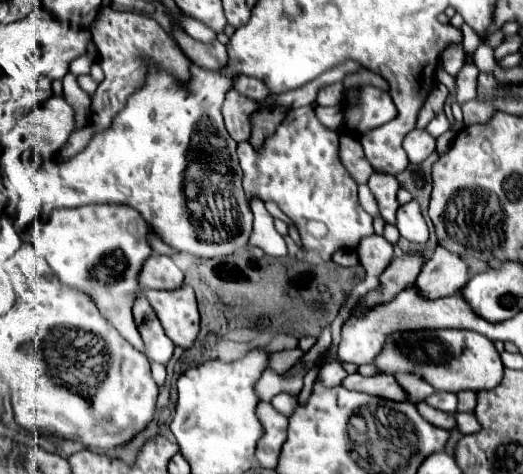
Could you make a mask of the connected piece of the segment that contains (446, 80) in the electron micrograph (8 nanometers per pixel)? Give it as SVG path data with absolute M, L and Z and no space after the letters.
M438 67L438 69L436 69L436 77L438 77L438 81L440 81L440 83L444 83L444 85L446 85L451 91L450 97L446 101L446 107L444 107L444 111L446 111L448 119L450 119L450 123L454 123L454 119L452 119L452 113L450 113L450 103L453 103L454 101L455 77L446 75L446 71L444 71L442 67Z

